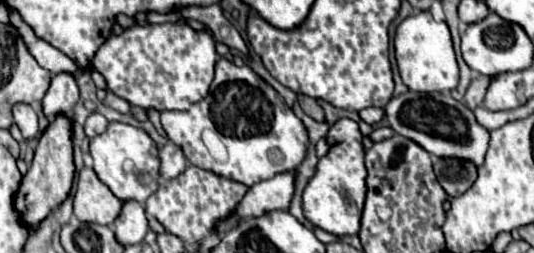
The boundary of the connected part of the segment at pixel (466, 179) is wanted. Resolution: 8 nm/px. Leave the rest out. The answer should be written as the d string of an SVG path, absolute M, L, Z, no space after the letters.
M432 156L432 162L434 174L450 198L464 194L476 180L476 166L468 160Z

